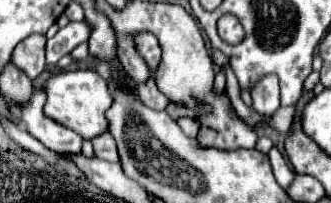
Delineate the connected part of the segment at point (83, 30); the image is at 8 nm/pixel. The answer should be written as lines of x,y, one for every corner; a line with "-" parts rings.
86,21
68,23
52,39
48,39
48,43
46,43
46,63
56,65
60,57
64,57
78,43
88,41
88,39
90,39
90,25
86,25

